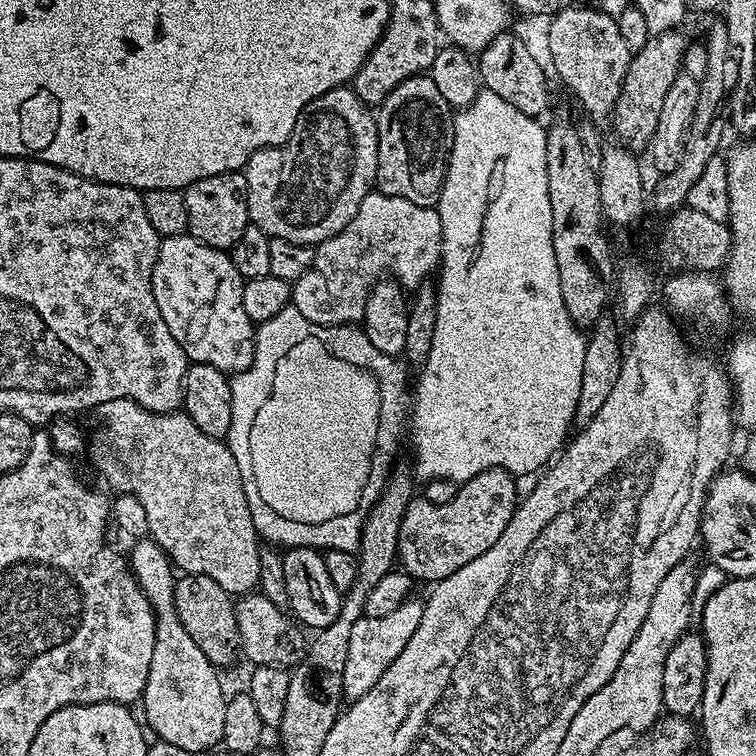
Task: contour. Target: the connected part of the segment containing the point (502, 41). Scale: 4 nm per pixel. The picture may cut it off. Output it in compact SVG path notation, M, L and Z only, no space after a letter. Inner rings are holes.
M511 31L504 32L486 45L478 56L479 83L498 98L506 98L510 106L518 106L522 114L543 117L548 108L548 80L544 77L544 68L540 60L528 49L528 44L520 36L512 36Z

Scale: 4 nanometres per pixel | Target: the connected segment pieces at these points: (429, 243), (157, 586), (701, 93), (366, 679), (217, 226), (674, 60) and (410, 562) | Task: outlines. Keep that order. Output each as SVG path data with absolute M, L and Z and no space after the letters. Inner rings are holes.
M373 190L362 198L362 206L358 206L358 214L350 218L350 222L334 238L326 238L315 245L314 262L302 278L292 284L291 307L315 324L351 324L359 325L364 318L366 302L372 293L372 287L385 274L391 273L397 284L405 290L415 290L429 279L432 271L439 269L444 255L444 239L442 238L442 218L436 208L414 206L414 202L406 202L406 198L387 196L379 190Z
M150 538L137 539L133 544L136 545L130 555L132 575L156 609L154 658L150 658L150 674L142 697L143 719L146 724L148 719L147 727L150 732L152 727L156 740L171 742L194 754L208 752L224 739L222 726L226 726L228 702L226 691L220 685L221 673L210 662L210 658L198 650L194 638L186 634L186 626L182 626L176 608L172 605L178 576L168 555Z
M723 19L716 21L708 28L708 41L704 44L704 76L699 77L698 106L694 108L694 118L684 134L682 158L678 158L678 166L674 170L663 173L656 184L656 193L651 193L650 204L663 214L671 214L677 208L687 205L688 195L694 182L706 170L706 162L714 158L720 151L720 139L726 128L726 105L731 101L732 91L738 82L738 66L736 65L736 51L728 37L728 26Z
M416 599L405 600L402 606L398 606L398 610L394 610L394 614L386 614L382 618L363 615L358 622L354 622L354 630L350 630L350 651L346 654L346 670L344 671L344 695L349 701L357 700L370 691L378 682L378 678L382 678L382 674L386 674L386 670L392 665L394 658L398 658L398 654L402 654L402 650L406 650L406 642L410 642L410 638L414 638L414 630L418 630L418 622L422 622L425 605L423 599Z
M243 171L223 172L210 178L202 178L189 188L183 189L186 202L186 218L188 219L187 235L201 240L211 248L231 250L238 238L242 238L242 230L250 223L248 219L248 187Z
M669 30L649 35L646 46L633 52L632 61L626 70L626 78L610 117L610 125L617 132L619 143L629 152L640 154L652 142L652 135L658 126L658 114L662 114L662 102L666 102L666 94L670 86L674 86L674 78L682 71L680 64L684 60L684 51L688 48L688 40L683 31Z
M501 468L482 470L472 480L463 481L452 502L435 504L423 498L413 498L406 506L398 534L398 560L403 571L420 580L439 582L462 570L466 562L474 562L478 554L486 554L518 507L517 477Z

